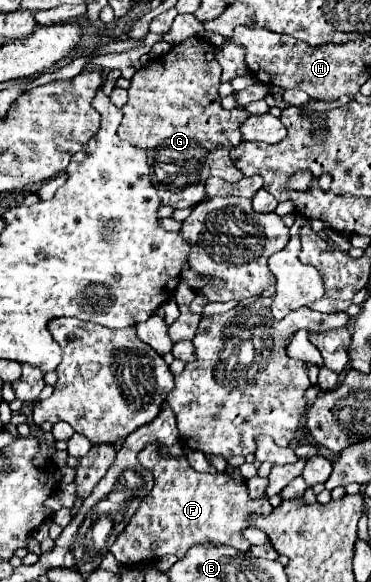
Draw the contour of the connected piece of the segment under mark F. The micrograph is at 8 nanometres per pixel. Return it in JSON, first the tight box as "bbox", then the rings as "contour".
{"bbox":[111,443,273,565],"contour":[[[151,443],[139,453],[139,463],[155,477],[155,487],[111,545],[115,559],[121,565],[157,561],[167,553],[181,559],[191,545],[203,541],[227,543],[239,551],[249,551],[251,543],[243,539],[243,531],[249,527],[249,515],[269,515],[273,511],[267,497],[253,501],[247,495],[245,479],[233,479],[227,473],[199,473],[189,465],[185,455],[165,457],[159,449],[159,443]]]}

